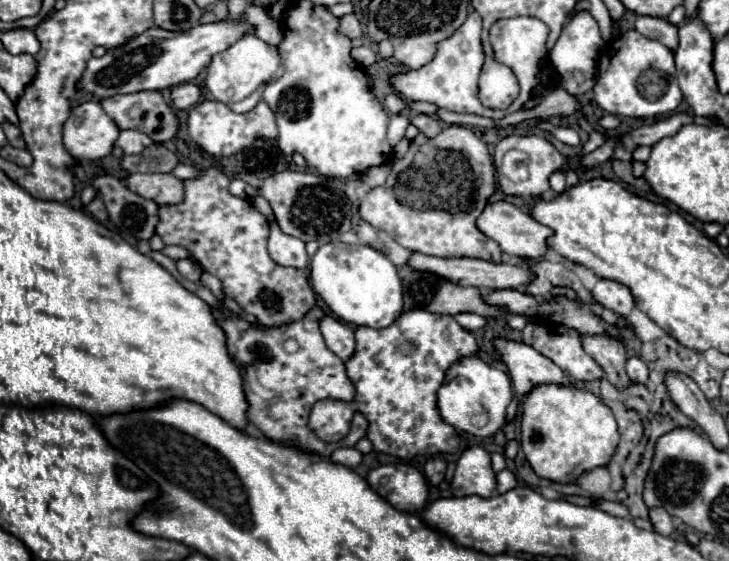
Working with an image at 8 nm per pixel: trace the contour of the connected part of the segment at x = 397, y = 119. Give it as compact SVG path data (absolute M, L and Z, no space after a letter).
M394 115L390 119L390 127L388 127L388 143L394 147L406 133L406 127L408 127L408 119L402 117L402 115Z

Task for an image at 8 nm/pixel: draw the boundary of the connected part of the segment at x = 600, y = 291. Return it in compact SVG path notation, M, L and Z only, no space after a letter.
M600 279L590 293L592 293L592 299L596 303L600 303L602 307L606 307L622 317L634 309L632 293L622 283L616 283L610 279Z

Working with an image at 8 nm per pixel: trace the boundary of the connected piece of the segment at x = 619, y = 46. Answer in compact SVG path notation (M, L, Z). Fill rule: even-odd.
M626 31L618 37L614 37L608 45L606 51L600 59L600 71L598 71L598 79L594 85L594 99L596 103L616 115L626 115L626 117L656 117L656 115L664 115L664 113L672 113L680 101L682 101L682 91L678 87L678 83L674 81L676 77L676 67L674 67L674 55L672 51L662 45L660 41L648 39L644 35L640 35L638 31ZM646 69L660 69L664 73L670 75L670 87L666 91L666 95L662 95L656 101L648 101L644 97L640 97L638 89L636 89L636 79L642 71Z

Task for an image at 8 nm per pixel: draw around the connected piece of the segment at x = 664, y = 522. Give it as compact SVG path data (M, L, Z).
M654 507L650 511L650 521L652 521L656 533L660 533L660 535L672 535L674 533L672 517L668 515L668 511L664 507Z

